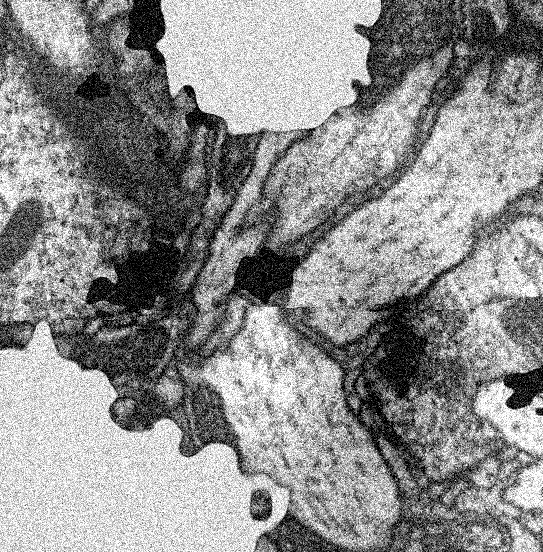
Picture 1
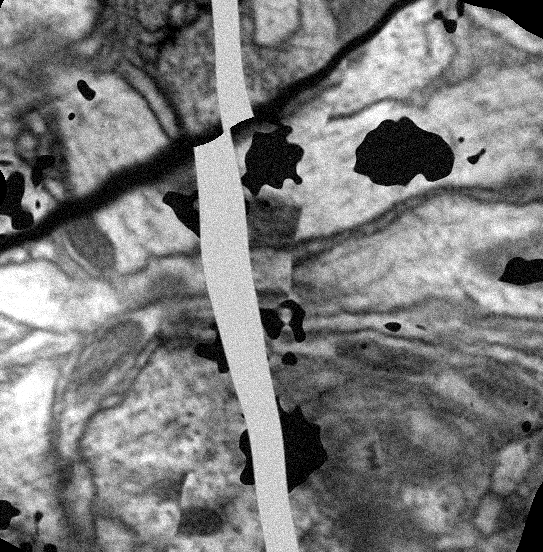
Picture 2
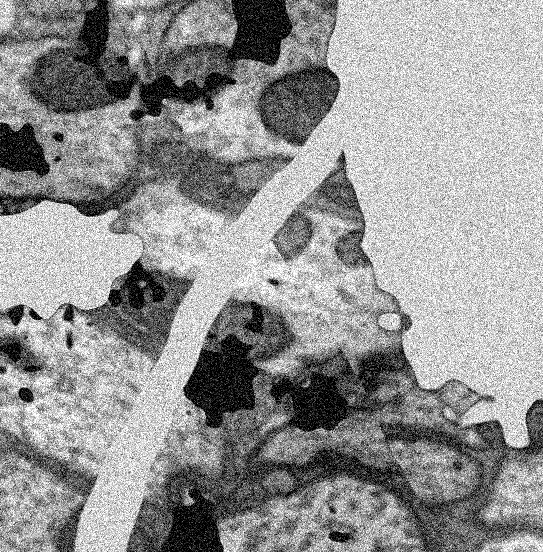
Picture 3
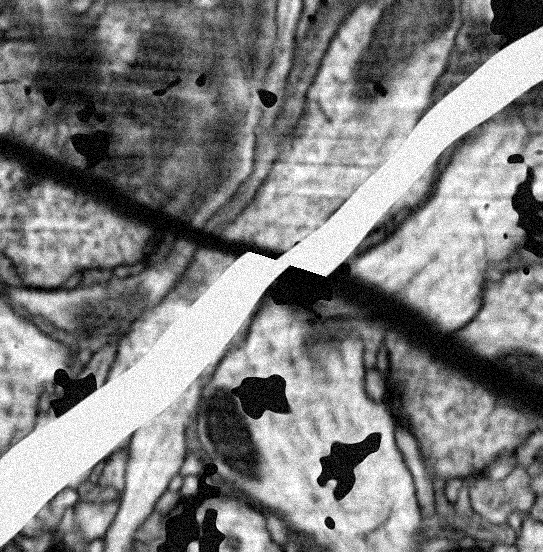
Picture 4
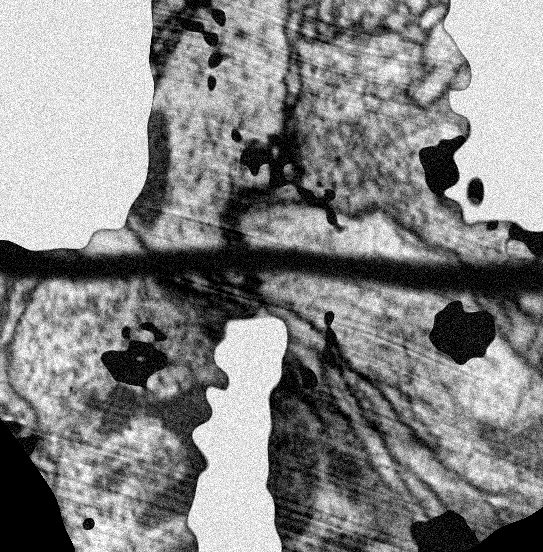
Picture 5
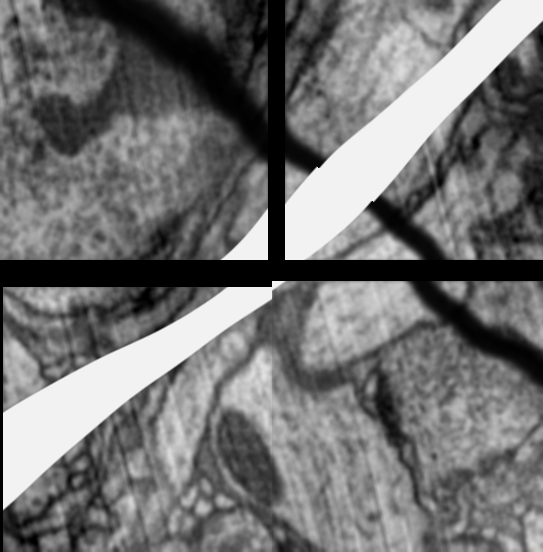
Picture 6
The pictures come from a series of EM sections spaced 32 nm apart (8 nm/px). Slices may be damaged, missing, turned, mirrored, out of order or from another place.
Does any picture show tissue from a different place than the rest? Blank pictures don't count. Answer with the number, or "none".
3

